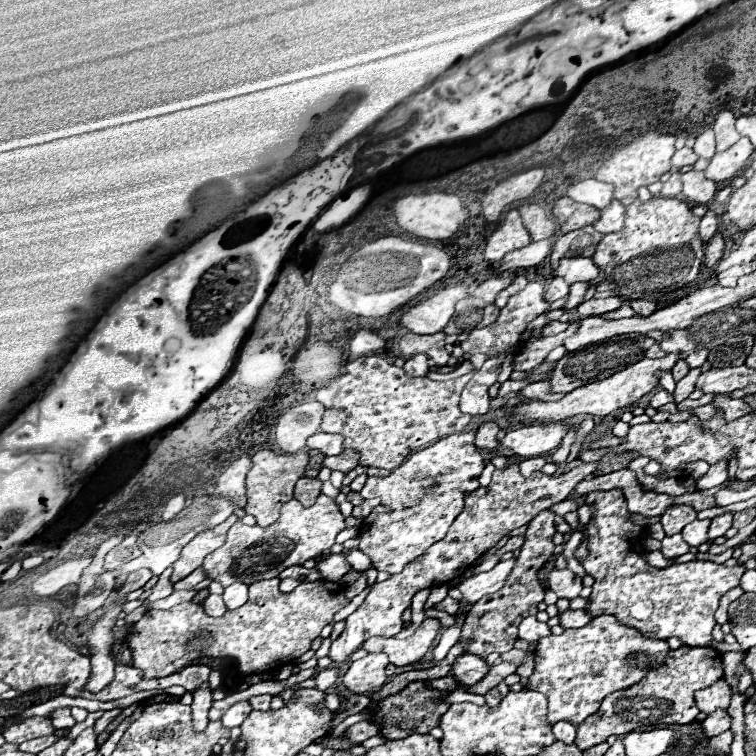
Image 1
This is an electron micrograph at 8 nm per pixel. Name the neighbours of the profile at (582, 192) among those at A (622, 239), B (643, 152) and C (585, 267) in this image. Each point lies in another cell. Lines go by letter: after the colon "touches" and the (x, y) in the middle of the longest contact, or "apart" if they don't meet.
A: apart
B: touches (607, 182)
C: apart

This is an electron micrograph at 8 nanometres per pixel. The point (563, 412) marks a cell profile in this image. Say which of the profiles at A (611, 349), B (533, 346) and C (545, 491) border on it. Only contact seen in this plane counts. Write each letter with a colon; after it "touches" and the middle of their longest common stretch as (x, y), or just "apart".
A: touches (605, 377)
B: apart
C: apart

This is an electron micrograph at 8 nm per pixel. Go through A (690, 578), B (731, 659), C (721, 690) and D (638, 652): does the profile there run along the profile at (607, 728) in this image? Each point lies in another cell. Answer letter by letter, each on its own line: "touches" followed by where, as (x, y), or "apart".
A: touches (696, 646)
B: touches (722, 665)
C: touches (704, 688)
D: touches (625, 688)

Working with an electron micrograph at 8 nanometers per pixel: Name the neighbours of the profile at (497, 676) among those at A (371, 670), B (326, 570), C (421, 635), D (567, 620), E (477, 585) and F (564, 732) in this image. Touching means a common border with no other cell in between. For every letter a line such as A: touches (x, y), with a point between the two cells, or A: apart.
A: apart
B: apart
C: apart
D: apart
E: apart
F: apart

